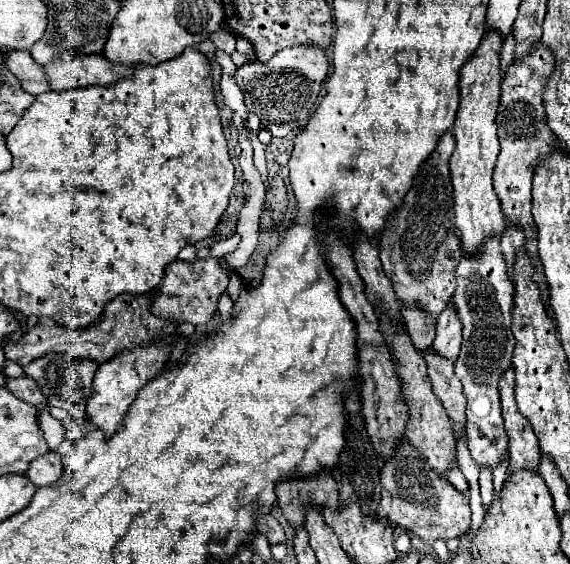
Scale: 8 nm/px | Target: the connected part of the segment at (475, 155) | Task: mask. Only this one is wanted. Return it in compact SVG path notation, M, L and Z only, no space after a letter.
M496 33L482 37L476 53L460 69L460 107L454 121L456 147L450 155L450 179L454 187L454 209L456 209L456 233L462 241L462 249L474 255L480 245L492 237L502 235L506 227L500 199L492 185L492 169L498 157L498 135L496 135L496 111L500 103L500 51L502 41Z

